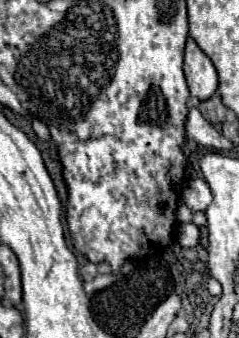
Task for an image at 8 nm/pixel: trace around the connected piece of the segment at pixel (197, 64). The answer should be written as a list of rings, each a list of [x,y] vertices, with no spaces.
[[[187,38],[185,46],[185,78],[191,96],[197,100],[207,100],[217,92],[217,72],[213,62],[201,52],[193,38]]]

